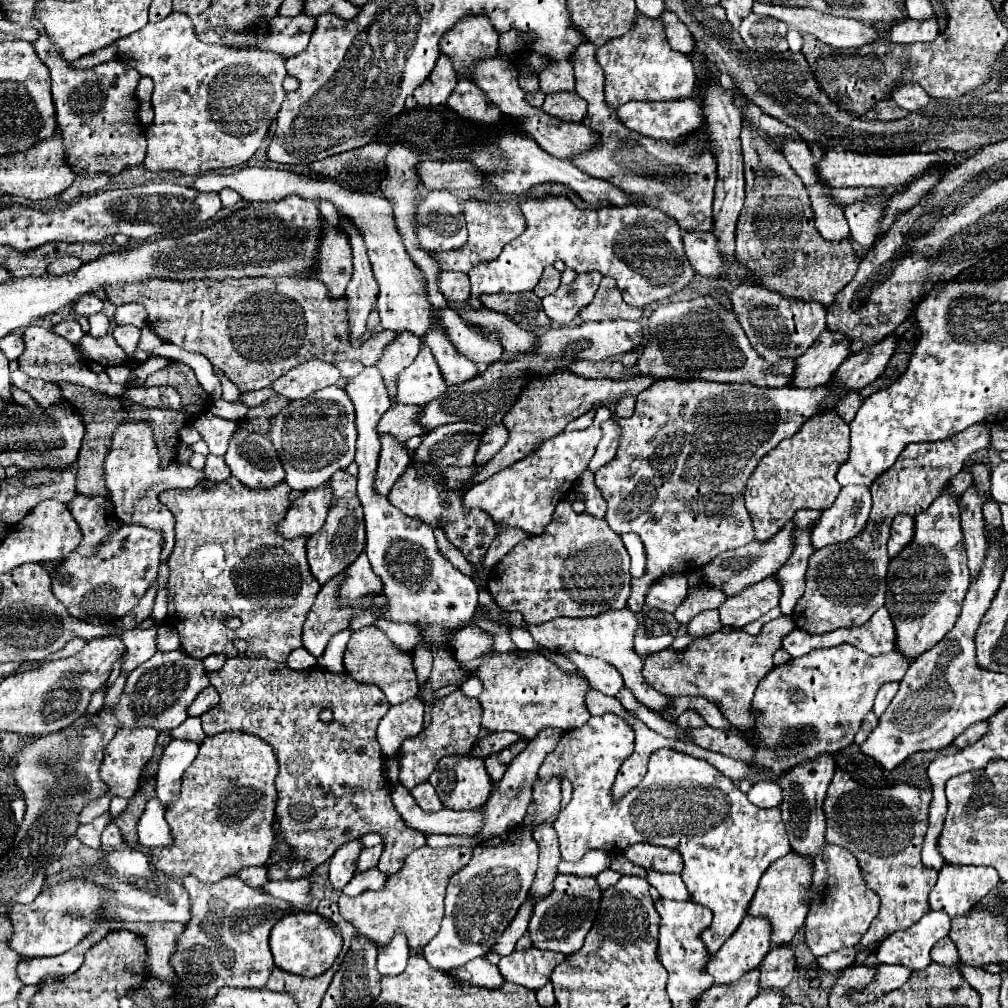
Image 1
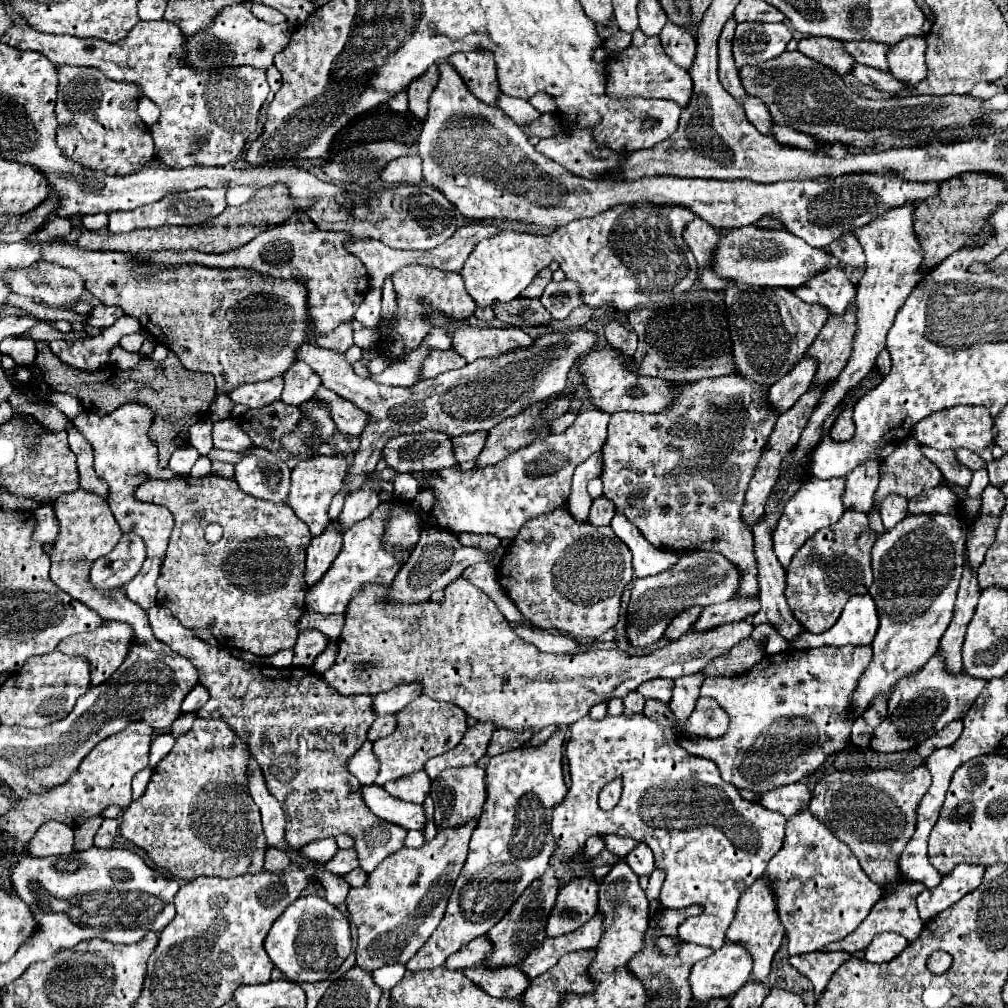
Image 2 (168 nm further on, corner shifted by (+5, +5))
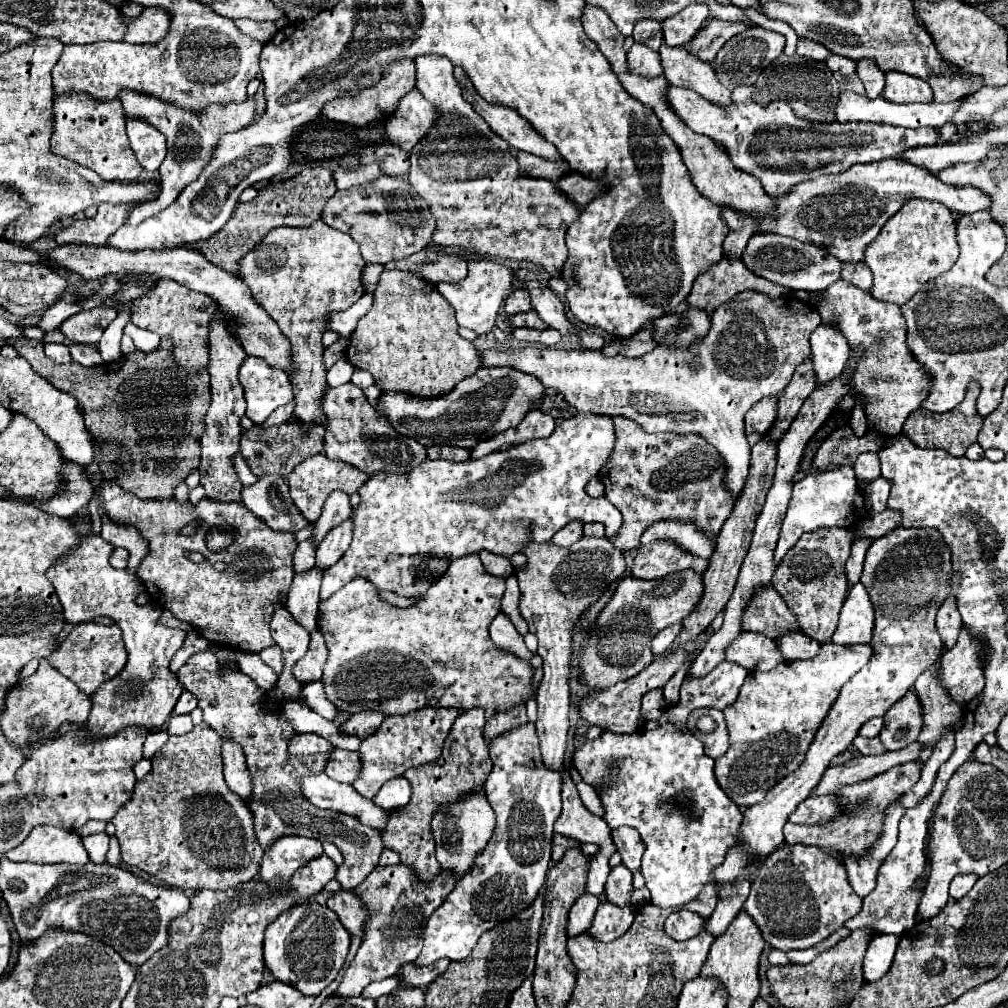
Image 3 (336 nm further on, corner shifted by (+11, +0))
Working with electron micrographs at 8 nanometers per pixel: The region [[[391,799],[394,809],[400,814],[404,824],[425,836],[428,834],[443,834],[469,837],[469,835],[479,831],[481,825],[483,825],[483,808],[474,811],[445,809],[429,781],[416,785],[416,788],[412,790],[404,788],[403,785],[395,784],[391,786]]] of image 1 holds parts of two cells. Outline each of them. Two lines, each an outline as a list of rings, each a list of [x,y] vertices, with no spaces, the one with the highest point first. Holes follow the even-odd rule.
[[[429,781],[416,785],[416,788],[410,790],[410,793],[422,810],[436,812],[443,808],[433,785]]]
[[[403,785],[391,786],[391,799],[404,824],[425,836],[443,834],[469,837],[483,825],[483,808],[474,811],[440,808],[439,811],[428,812],[417,805],[410,790]]]

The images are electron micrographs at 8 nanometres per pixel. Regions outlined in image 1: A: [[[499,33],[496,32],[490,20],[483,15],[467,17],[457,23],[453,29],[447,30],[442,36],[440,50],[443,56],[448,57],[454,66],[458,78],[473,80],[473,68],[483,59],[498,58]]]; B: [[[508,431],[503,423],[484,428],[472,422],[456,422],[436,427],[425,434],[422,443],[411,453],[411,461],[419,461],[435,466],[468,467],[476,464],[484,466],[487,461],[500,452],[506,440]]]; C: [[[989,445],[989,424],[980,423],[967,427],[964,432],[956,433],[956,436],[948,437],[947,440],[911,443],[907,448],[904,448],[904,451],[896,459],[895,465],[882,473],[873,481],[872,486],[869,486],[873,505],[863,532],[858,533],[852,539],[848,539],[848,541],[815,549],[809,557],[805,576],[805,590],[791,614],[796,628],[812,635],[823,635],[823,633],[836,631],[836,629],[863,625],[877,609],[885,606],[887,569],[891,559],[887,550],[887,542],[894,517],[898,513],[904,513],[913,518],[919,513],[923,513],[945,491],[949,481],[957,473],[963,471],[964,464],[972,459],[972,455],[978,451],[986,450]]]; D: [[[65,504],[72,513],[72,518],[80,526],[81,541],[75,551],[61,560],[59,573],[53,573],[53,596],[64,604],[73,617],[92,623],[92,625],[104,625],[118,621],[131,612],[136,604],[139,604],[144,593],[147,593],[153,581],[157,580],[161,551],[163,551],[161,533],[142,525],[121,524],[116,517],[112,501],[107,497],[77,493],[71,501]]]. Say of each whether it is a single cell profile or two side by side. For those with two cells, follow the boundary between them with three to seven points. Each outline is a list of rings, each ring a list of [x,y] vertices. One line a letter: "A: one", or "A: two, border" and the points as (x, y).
A: one
B: two, border (485, 428), (479, 436), (474, 463)
C: one
D: two, border (121, 524), (88, 556), (74, 551)

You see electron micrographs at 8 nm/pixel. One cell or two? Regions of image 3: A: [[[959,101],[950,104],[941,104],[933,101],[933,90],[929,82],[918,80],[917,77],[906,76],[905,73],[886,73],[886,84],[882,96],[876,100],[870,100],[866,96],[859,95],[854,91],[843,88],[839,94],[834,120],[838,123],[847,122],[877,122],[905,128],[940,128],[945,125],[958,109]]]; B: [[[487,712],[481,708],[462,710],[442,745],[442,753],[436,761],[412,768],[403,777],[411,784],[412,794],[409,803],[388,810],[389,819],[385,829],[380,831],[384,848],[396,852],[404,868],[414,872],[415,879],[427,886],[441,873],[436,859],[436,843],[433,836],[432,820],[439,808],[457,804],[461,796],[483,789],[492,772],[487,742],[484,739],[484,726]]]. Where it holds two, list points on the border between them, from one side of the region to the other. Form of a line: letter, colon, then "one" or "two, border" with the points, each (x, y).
A: two, border (882, 95), (893, 103), (927, 103), (932, 101)
B: one

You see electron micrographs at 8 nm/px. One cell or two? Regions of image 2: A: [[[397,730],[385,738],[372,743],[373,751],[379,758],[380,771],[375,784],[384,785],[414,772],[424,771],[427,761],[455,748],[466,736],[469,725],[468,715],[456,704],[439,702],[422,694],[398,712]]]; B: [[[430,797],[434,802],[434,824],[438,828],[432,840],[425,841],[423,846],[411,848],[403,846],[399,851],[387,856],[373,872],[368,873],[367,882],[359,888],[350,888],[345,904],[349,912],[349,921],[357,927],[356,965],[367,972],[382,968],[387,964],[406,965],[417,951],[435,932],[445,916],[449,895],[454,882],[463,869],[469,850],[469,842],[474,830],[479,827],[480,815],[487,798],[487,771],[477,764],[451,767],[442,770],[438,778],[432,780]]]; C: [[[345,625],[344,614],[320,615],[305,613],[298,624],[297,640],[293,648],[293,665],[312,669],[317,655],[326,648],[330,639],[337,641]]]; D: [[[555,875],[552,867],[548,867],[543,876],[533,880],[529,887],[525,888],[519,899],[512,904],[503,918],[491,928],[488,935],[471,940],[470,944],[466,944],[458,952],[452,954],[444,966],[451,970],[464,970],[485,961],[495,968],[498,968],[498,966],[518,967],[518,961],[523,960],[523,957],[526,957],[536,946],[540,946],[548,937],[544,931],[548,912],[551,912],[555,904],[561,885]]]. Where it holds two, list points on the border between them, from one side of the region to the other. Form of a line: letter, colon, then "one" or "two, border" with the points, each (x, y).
A: one
B: two, border (479, 817), (476, 816), (459, 825), (438, 829)
C: two, border (299, 632), (307, 628), (313, 628), (325, 633), (330, 638)
D: two, border (488, 935), (492, 944), (492, 952), (483, 960)

